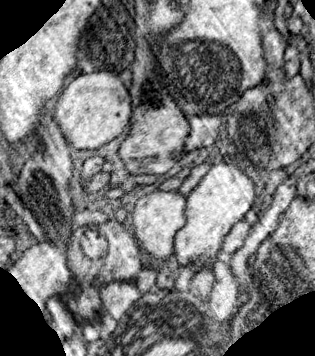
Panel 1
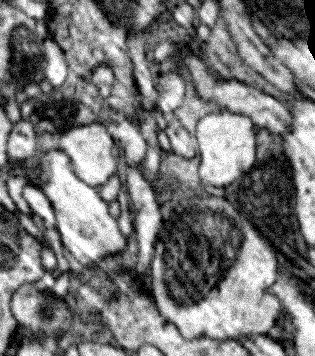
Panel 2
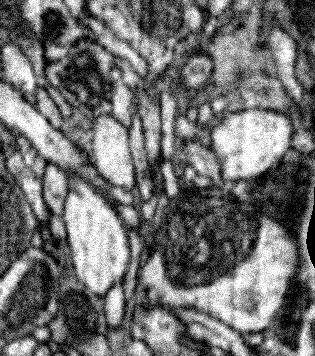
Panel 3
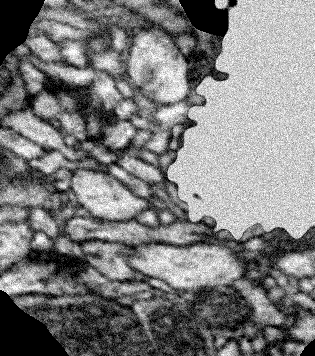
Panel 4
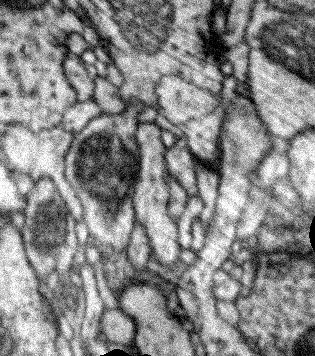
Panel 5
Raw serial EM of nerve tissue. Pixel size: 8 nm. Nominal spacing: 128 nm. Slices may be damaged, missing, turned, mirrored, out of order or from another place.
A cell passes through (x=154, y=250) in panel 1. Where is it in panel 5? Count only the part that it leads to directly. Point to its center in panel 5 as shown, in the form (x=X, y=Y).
(x=151, y=194)

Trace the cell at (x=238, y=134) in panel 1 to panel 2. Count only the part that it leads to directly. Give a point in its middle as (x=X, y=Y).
(x=135, y=319)

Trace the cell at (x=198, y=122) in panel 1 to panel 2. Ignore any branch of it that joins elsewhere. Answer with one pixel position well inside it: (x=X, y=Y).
(x=145, y=207)

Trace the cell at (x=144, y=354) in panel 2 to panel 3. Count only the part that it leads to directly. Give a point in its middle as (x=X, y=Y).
(x=138, y=351)

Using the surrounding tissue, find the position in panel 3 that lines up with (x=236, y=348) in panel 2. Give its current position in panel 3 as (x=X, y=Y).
(x=223, y=345)

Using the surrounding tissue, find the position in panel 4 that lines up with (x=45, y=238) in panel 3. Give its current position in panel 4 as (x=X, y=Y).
(x=137, y=298)

